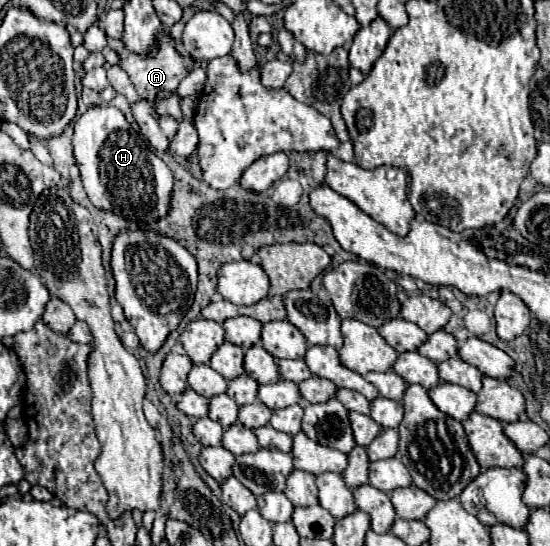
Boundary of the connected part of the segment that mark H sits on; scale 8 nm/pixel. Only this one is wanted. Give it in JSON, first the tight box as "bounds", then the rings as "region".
{"bounds":[73,107,173,223],"region":[[[91,107],[75,123],[73,151],[83,187],[95,207],[119,213],[133,223],[151,223],[167,213],[173,175],[143,137],[129,133],[131,125],[117,107]]]}

